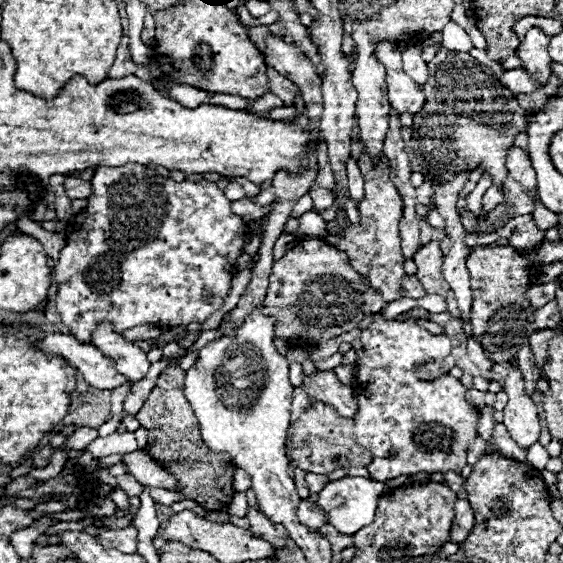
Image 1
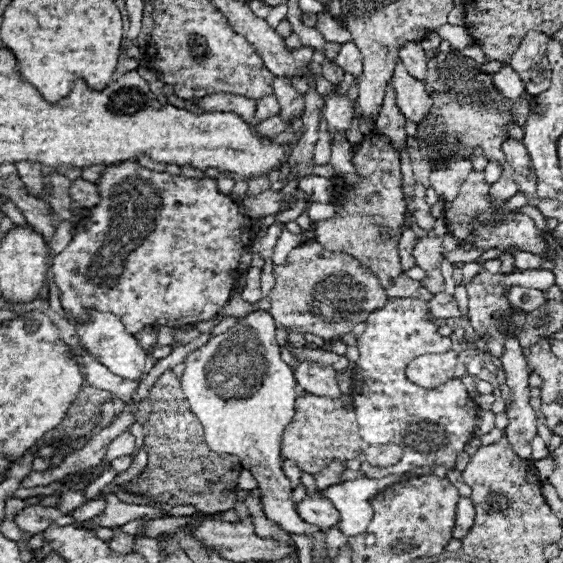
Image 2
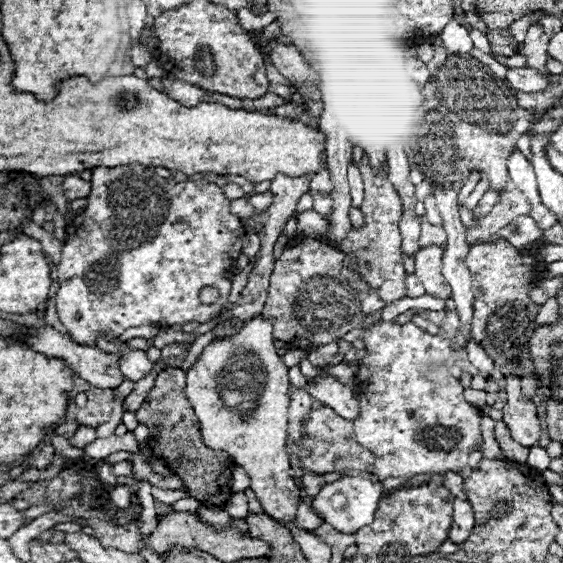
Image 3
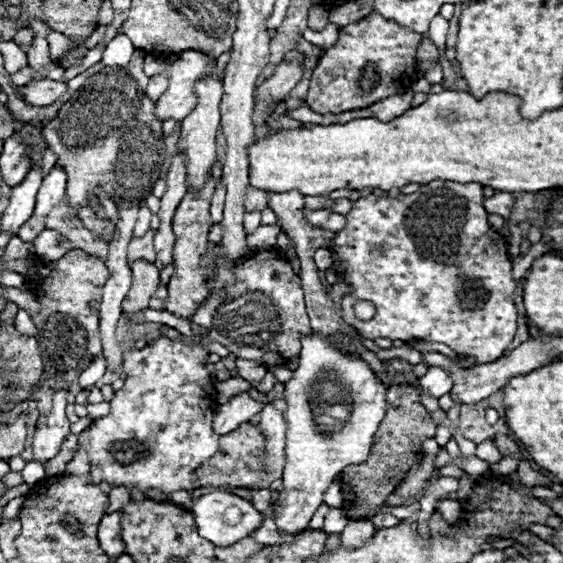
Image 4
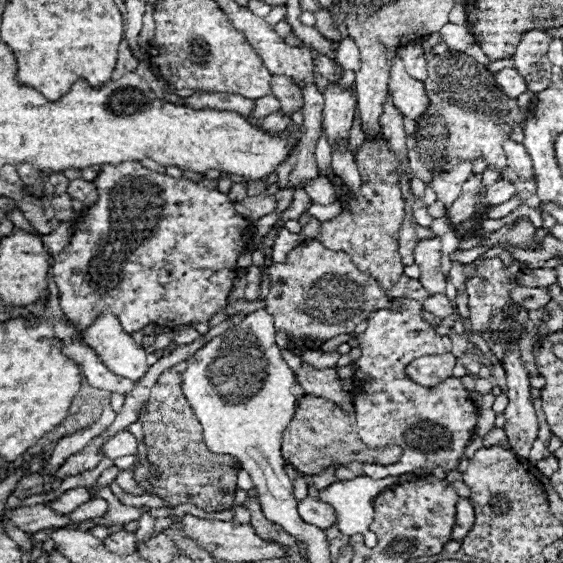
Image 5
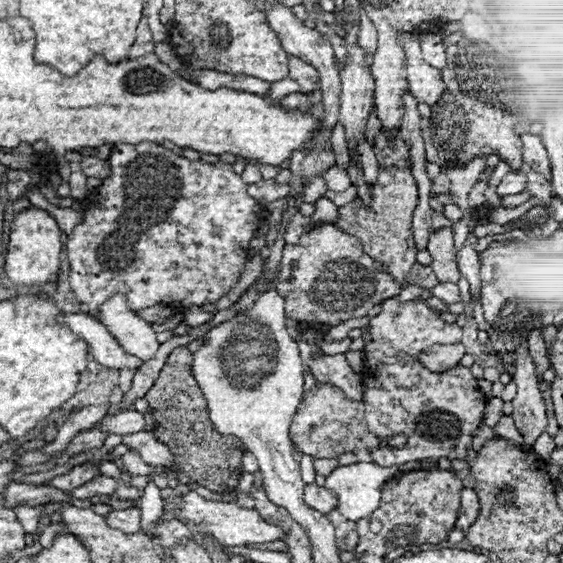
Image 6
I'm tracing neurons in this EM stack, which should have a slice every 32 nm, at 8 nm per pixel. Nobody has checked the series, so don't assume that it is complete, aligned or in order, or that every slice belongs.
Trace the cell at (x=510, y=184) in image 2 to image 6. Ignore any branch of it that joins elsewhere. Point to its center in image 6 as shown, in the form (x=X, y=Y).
(x=515, y=183)

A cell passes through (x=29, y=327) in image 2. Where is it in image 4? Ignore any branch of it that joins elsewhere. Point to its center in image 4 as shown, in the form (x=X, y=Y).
(x=561, y=413)

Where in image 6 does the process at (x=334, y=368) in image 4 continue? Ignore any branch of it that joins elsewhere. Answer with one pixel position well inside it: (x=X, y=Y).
(x=249, y=369)

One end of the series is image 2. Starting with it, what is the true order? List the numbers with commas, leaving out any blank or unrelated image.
2, 5, 6, 1, 3, 4

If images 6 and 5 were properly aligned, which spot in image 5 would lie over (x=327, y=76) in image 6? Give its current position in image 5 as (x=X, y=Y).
(x=309, y=91)

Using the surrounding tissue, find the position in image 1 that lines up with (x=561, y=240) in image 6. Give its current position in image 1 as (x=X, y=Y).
(x=548, y=248)

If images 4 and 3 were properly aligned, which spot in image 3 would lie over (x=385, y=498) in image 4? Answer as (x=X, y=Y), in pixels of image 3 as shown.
(x=186, y=482)

